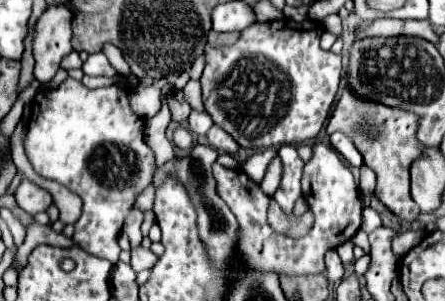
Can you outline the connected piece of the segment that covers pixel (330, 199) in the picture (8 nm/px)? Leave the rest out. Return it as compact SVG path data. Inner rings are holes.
M321 143L317 145L313 145L313 157L305 163L301 179L302 192L309 207L315 207L315 225L301 239L291 239L275 233L267 223L269 197L261 191L261 187L255 181L251 181L241 169L227 169L215 161L213 177L217 181L217 193L221 199L225 199L225 203L229 205L231 213L237 217L239 223L235 261L243 261L247 269L277 275L323 273L325 253L333 247L339 247L357 233L361 225L363 203L361 195L357 195L355 177L333 147Z

